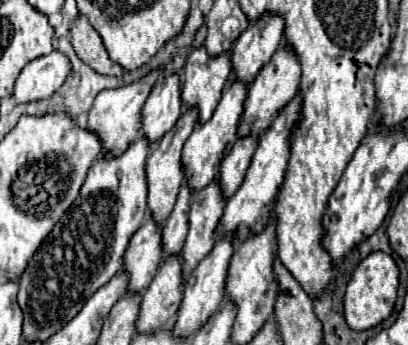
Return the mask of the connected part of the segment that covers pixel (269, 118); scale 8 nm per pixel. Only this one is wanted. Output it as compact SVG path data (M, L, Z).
M281 42L281 46L275 50L273 58L259 70L257 78L253 80L253 84L249 88L249 98L245 100L245 114L239 122L239 136L251 134L251 132L255 132L255 134L265 132L271 126L277 112L297 94L299 82L301 82L301 64L299 64L297 52L287 42Z

